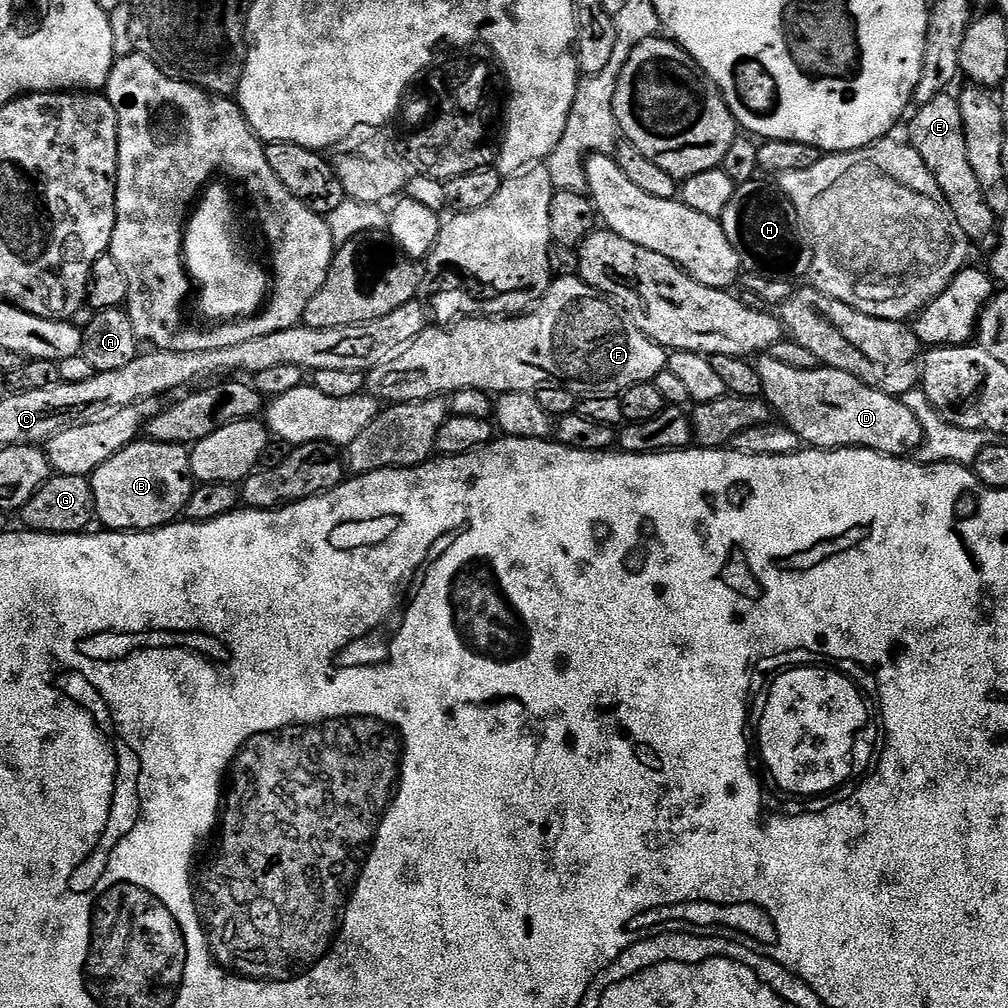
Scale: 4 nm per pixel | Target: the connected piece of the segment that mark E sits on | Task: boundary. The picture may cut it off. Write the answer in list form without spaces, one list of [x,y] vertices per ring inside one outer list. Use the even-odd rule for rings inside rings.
[[[945,94],[934,98],[934,102],[926,102],[911,113],[908,124],[907,143],[926,162],[930,174],[934,174],[934,182],[938,182],[938,190],[950,202],[950,210],[954,210],[954,218],[958,218],[958,226],[967,234],[973,245],[991,241],[998,232],[998,217],[990,210],[986,198],[982,194],[982,186],[978,186],[978,178],[970,166],[970,157],[966,155],[966,130],[962,126],[962,110],[959,99],[955,95]]]

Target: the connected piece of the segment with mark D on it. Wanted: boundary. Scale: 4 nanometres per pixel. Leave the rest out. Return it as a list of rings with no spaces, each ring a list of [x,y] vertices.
[[[764,354],[755,361],[756,369],[758,370],[758,378],[762,378],[762,396],[767,400],[771,406],[773,413],[782,421],[784,425],[790,430],[794,430],[794,434],[798,434],[798,438],[808,446],[813,448],[873,448],[876,452],[884,452],[887,456],[899,456],[901,458],[907,457],[909,454],[915,453],[916,449],[920,447],[920,443],[924,441],[922,434],[922,426],[918,422],[918,418],[914,418],[910,406],[906,406],[903,399],[891,396],[885,392],[879,392],[877,388],[866,386],[858,378],[854,378],[854,374],[846,374],[837,368],[829,368],[827,366],[812,366],[816,368],[796,368],[795,363],[783,364],[778,362],[775,355]]]

